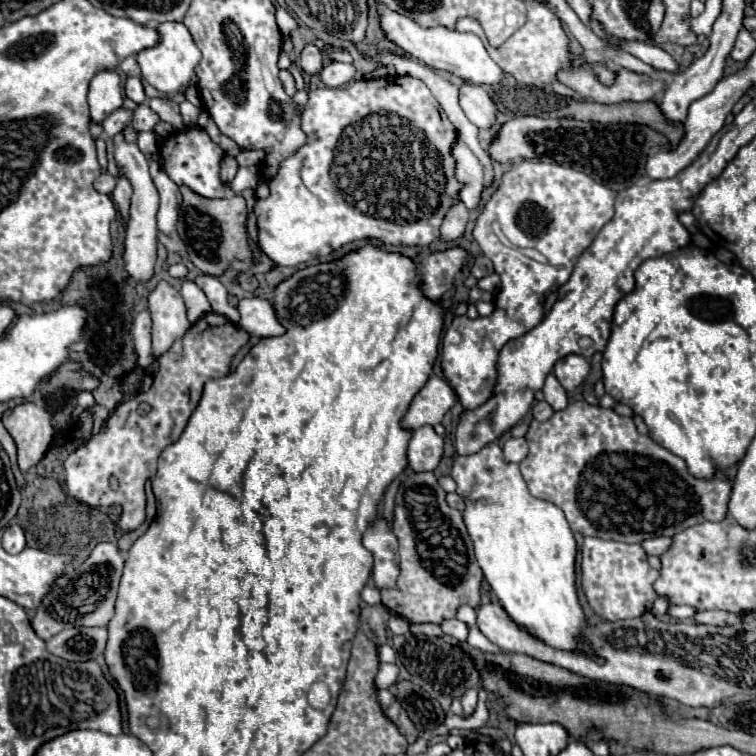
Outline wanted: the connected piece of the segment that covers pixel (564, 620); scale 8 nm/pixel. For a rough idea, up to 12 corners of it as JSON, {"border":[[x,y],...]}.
{"border":[[496,442],[450,474],[506,614],[582,652],[576,540]]}

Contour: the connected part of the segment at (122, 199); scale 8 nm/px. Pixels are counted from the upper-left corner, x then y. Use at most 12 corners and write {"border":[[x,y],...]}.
{"border":[[120,174],[112,192],[112,200],[128,222],[132,186],[126,176]]}

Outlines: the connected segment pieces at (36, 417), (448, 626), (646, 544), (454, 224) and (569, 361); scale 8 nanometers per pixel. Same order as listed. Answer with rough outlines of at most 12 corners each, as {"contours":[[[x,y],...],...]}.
{"contours":[[[32,402],[6,412],[20,470],[40,462],[56,432],[50,412]],[[444,620],[440,624],[446,636],[466,640],[468,626],[456,620]],[[666,536],[644,540],[646,554],[660,556],[668,544]],[[452,206],[440,228],[440,240],[456,242],[468,224],[468,208]],[[570,354],[554,366],[566,390],[578,388],[590,372],[580,354]]]}

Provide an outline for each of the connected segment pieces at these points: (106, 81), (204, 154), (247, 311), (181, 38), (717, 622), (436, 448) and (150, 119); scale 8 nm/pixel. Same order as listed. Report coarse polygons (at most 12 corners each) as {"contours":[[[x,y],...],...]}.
{"contours":[[[116,72],[94,76],[88,92],[90,120],[102,124],[122,106]],[[200,126],[160,146],[166,174],[204,198],[220,196],[222,148]],[[242,298],[240,328],[250,336],[282,336],[274,304]],[[160,24],[160,42],[136,56],[142,78],[184,94],[200,50],[184,24]],[[696,612],[696,624],[736,624],[740,620],[730,612]],[[430,424],[412,432],[408,464],[432,472],[440,464],[442,438]],[[148,106],[134,110],[132,128],[152,130],[160,118]]]}

